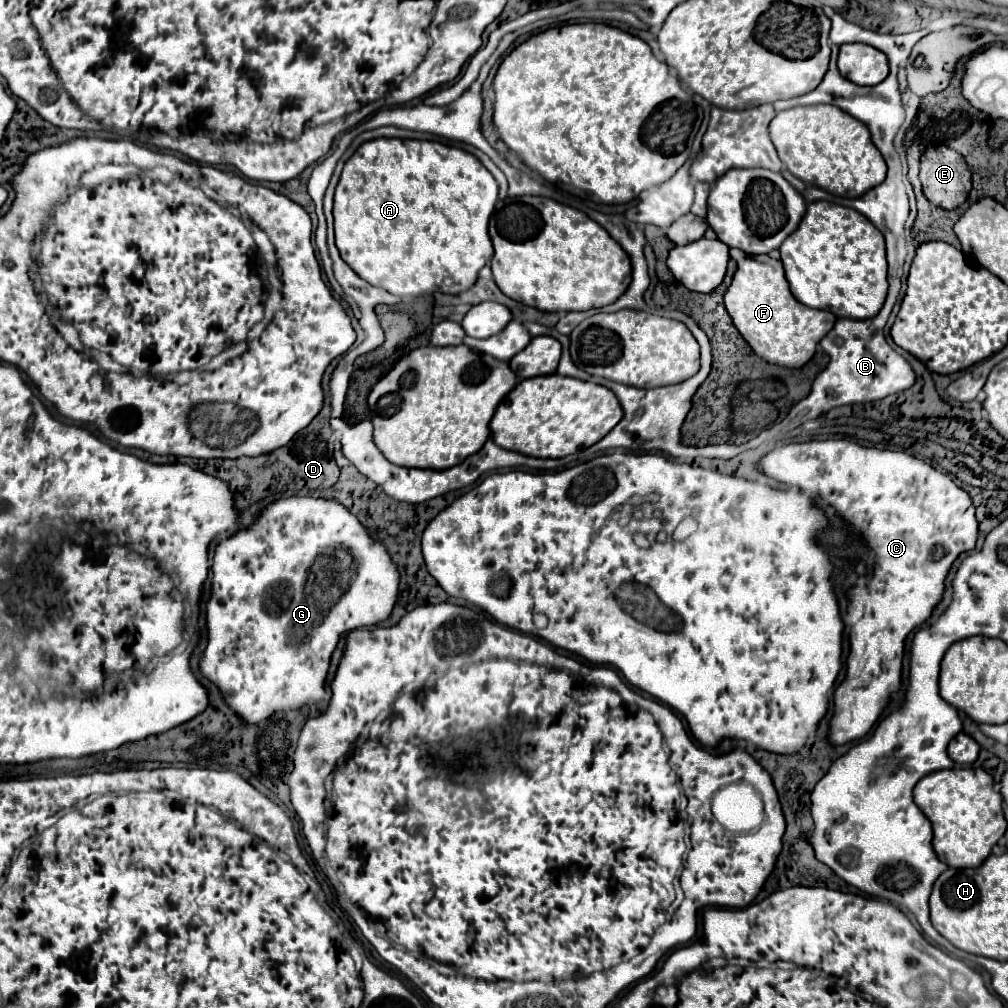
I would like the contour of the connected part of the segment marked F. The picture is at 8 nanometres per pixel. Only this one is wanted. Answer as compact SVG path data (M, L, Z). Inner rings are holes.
M730 248L730 256L738 262L738 270L724 294L724 304L734 326L762 360L786 368L802 368L814 356L818 342L834 326L836 316L800 304L790 292L780 260L768 254L744 254L736 248Z

